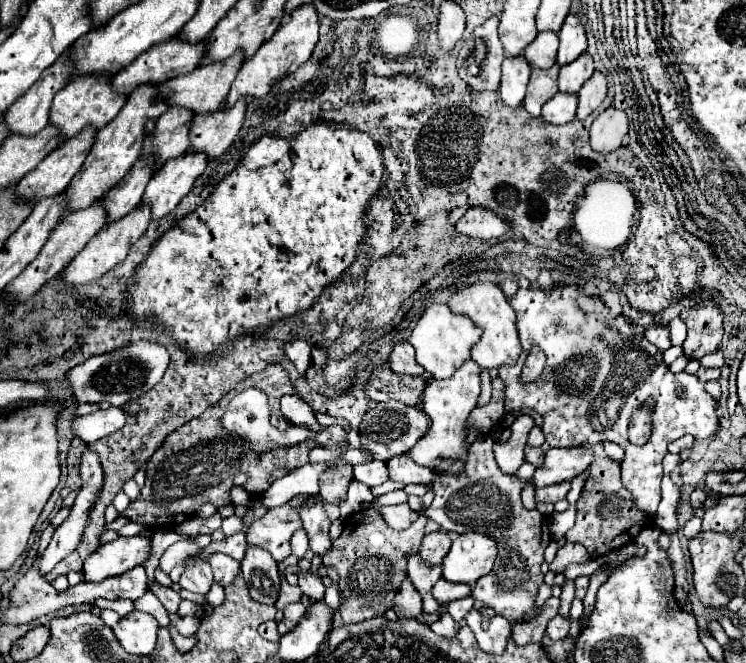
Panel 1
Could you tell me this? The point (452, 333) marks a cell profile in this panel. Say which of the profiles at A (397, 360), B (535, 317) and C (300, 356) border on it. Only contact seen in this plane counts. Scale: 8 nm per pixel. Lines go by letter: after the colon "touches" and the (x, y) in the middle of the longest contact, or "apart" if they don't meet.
A: touches (417, 362)
B: apart
C: apart

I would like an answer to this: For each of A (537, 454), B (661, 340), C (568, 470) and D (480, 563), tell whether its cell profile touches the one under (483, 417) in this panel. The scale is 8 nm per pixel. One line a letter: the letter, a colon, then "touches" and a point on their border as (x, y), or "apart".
A: apart
B: apart
C: apart
D: apart

